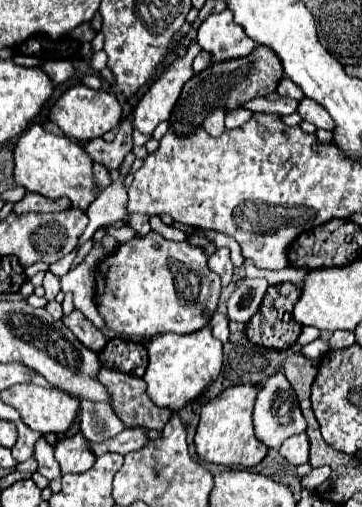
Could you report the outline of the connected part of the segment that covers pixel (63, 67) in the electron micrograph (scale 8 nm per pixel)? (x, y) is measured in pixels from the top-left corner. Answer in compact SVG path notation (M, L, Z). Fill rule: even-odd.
M48 61L48 63L44 63L42 69L50 75L50 79L56 85L62 85L62 83L70 81L74 77L74 73L76 73L76 69L74 69L74 65L70 61Z

